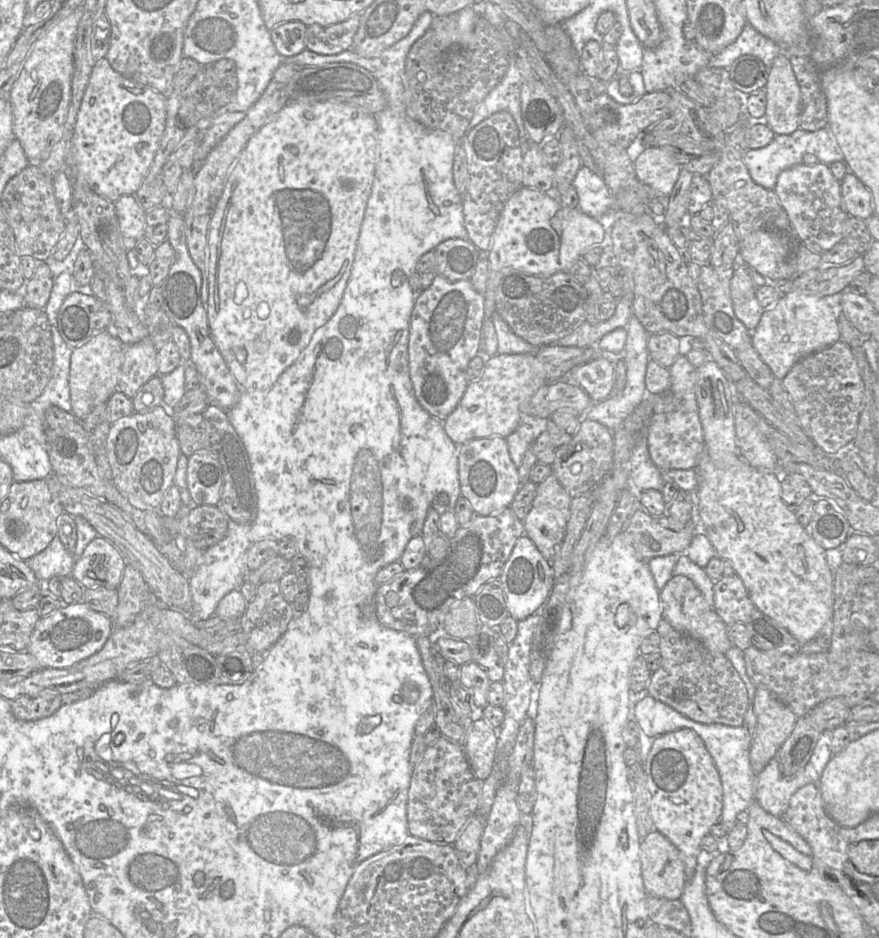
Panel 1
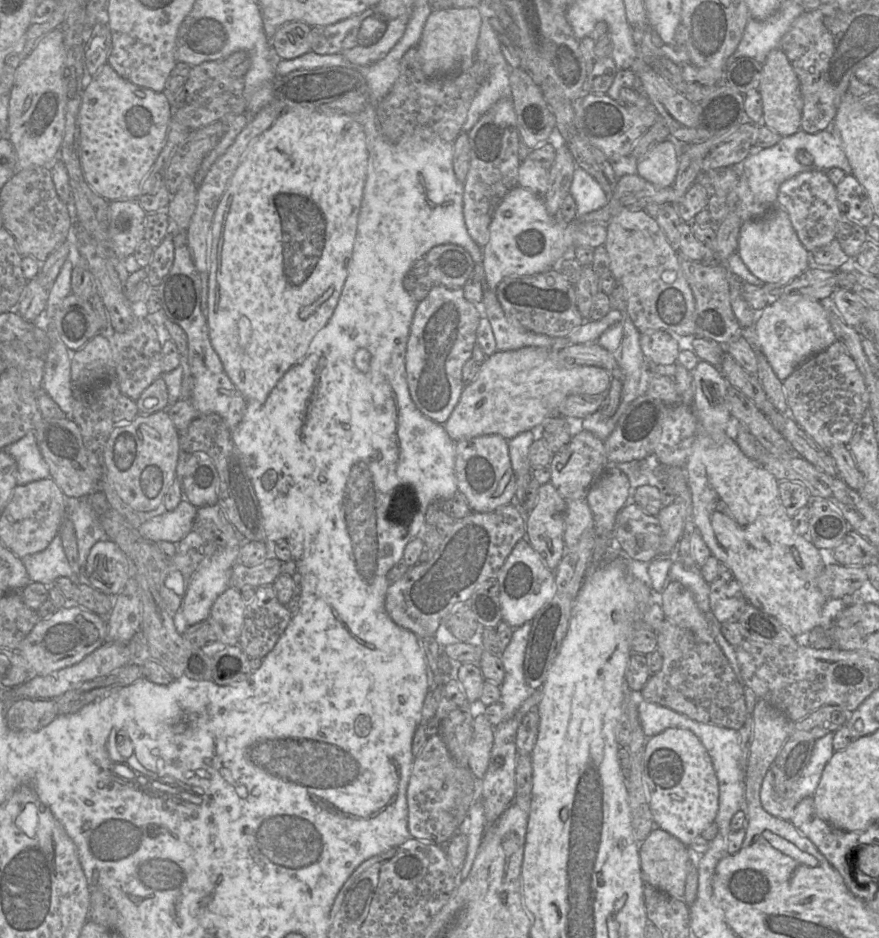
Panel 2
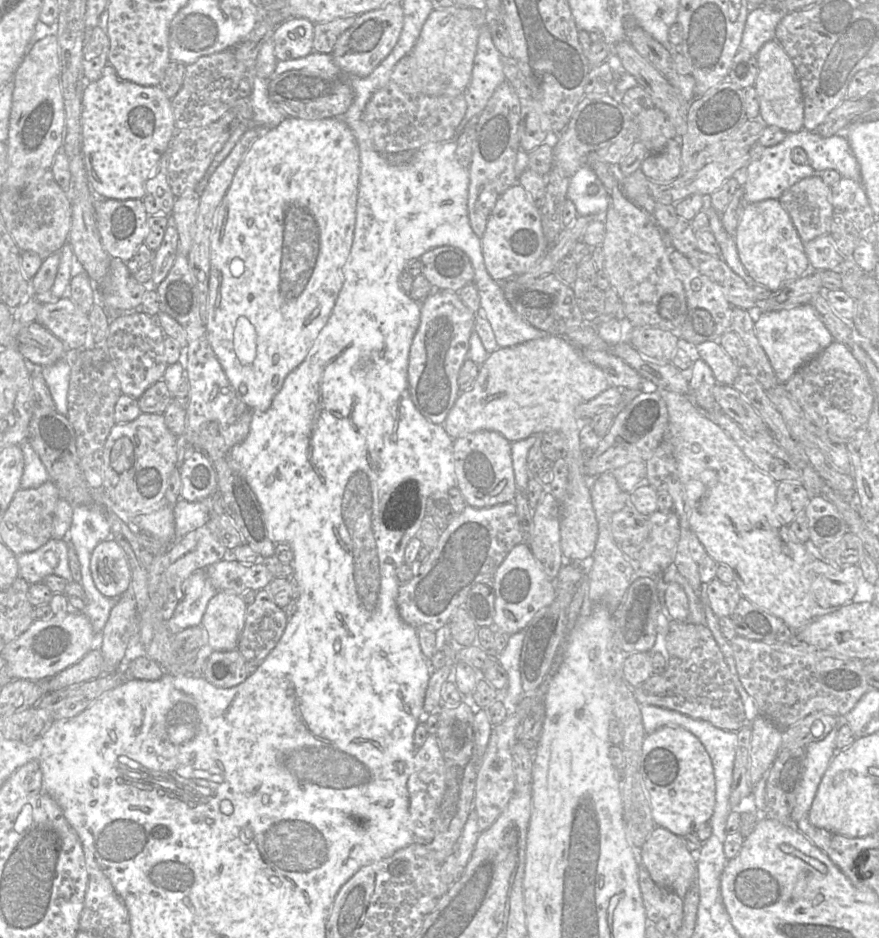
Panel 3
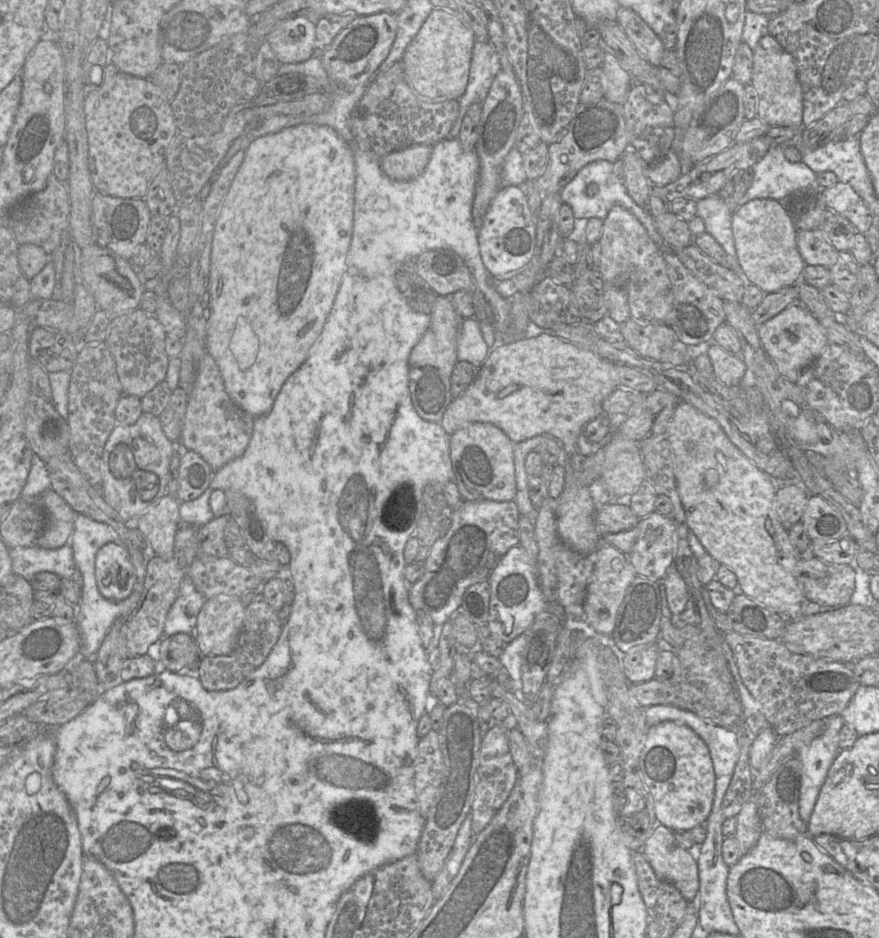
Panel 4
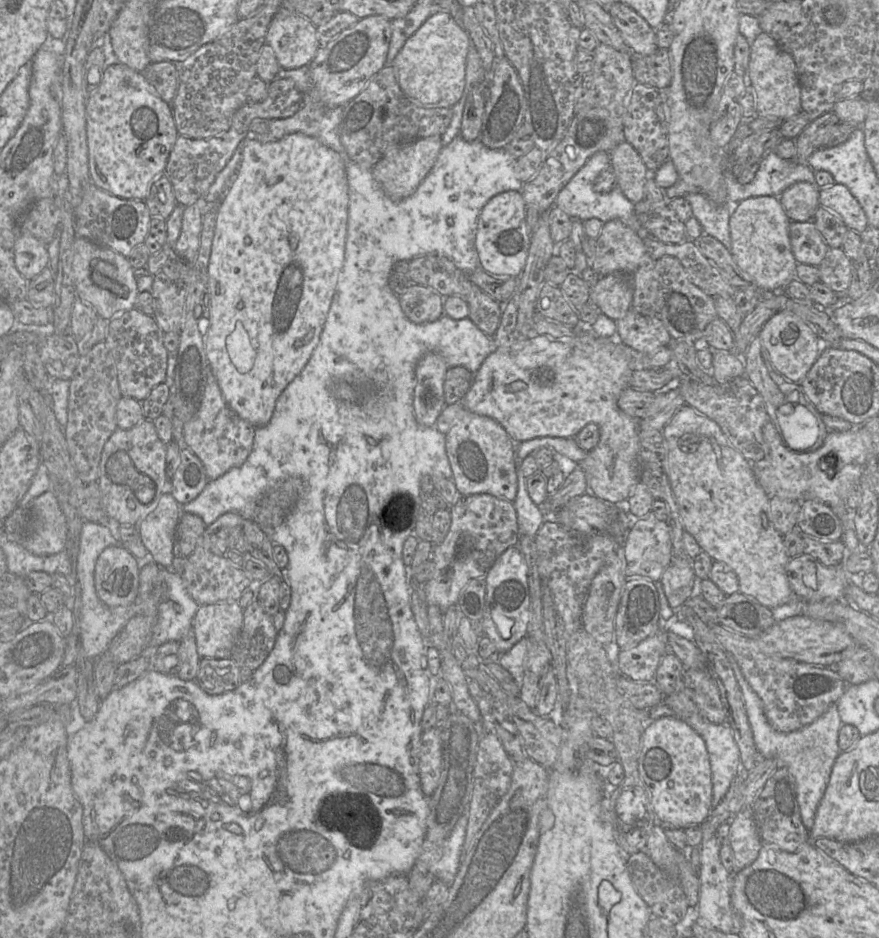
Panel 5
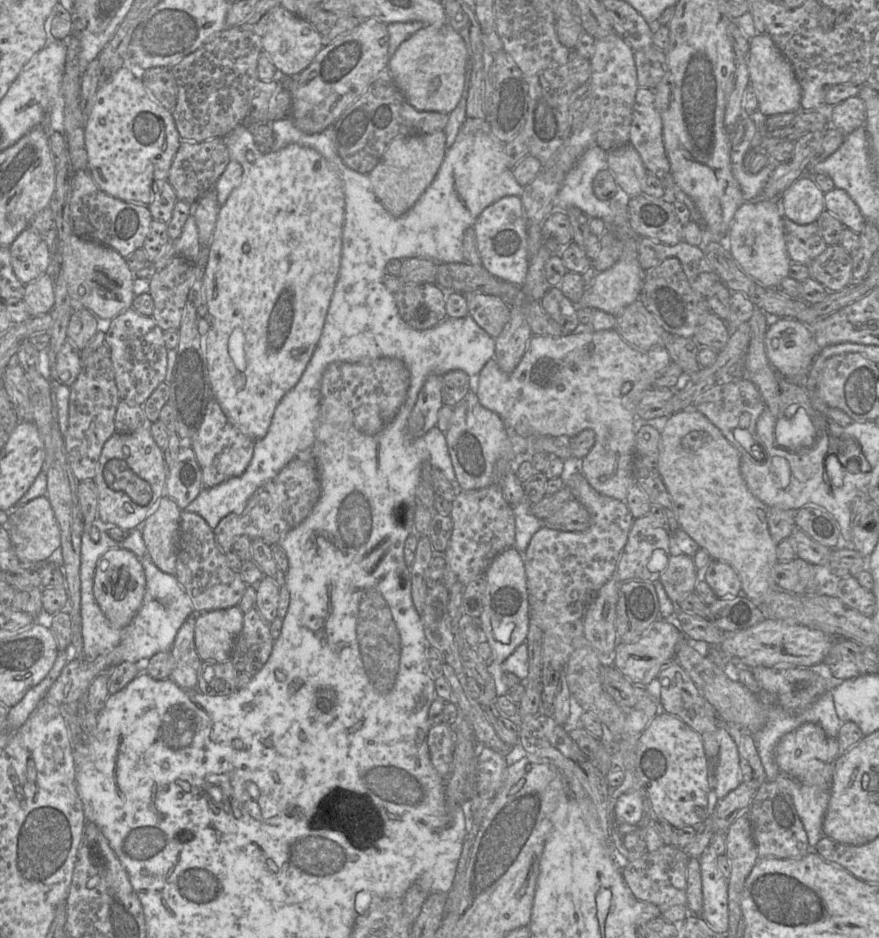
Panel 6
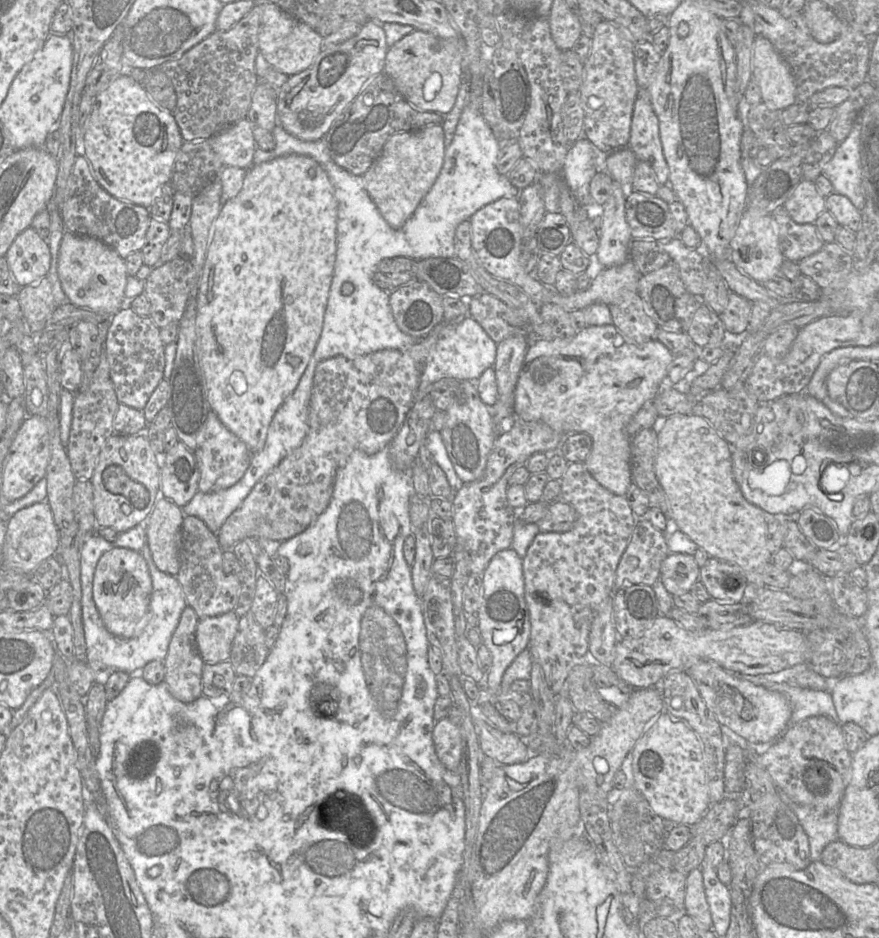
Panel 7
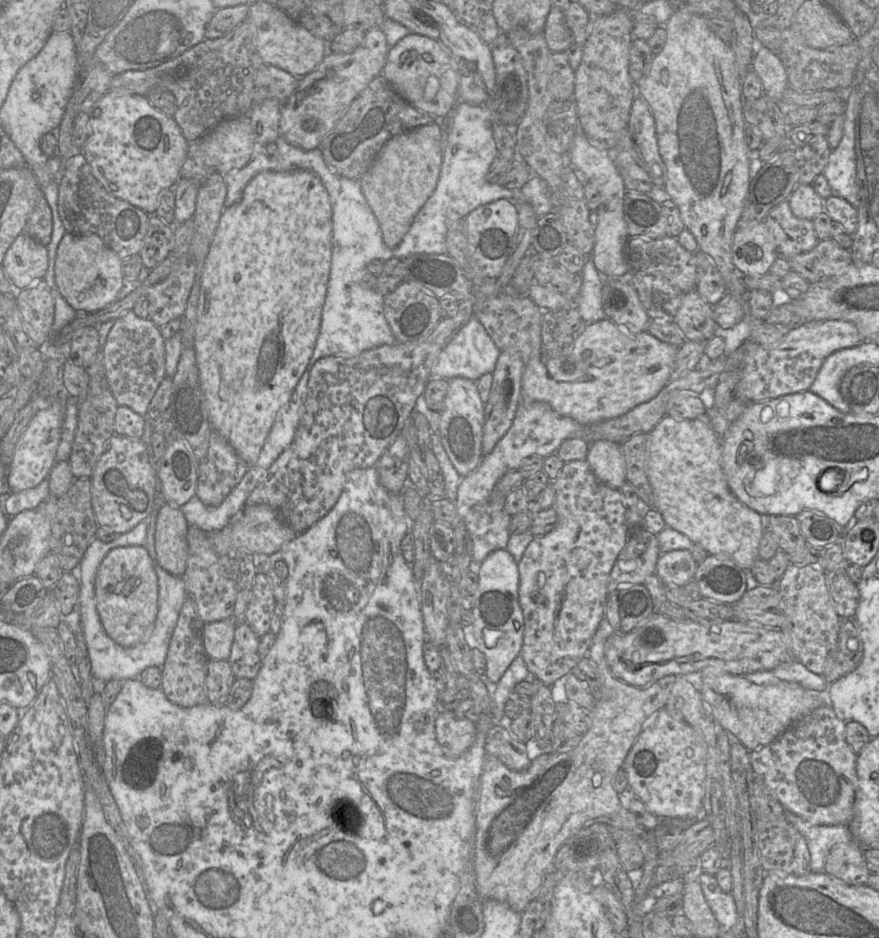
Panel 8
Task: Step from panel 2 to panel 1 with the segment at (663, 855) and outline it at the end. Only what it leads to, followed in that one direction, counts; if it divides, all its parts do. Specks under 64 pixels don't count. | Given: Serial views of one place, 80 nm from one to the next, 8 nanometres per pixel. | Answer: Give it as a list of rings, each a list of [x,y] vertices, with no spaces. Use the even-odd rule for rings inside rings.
[[[657,830],[640,844],[642,878],[647,895],[680,899],[686,885],[685,866],[678,848]]]

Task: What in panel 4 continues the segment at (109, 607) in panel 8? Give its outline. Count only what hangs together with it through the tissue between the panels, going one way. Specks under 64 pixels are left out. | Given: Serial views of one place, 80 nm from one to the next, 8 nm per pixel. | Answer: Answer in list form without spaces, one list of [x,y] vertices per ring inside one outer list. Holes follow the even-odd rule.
[[[110,542],[97,551],[95,579],[104,598],[121,601],[129,597],[137,577],[128,549],[122,543]]]

